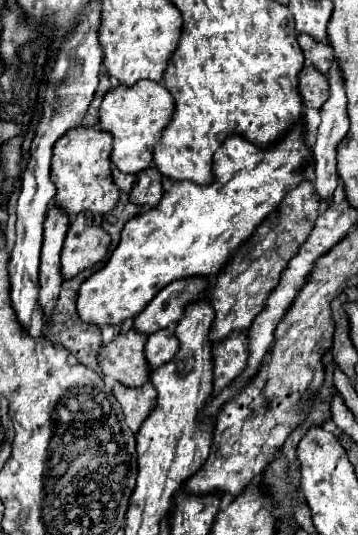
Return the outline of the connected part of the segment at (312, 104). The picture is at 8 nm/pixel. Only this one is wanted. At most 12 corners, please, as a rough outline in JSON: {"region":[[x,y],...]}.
{"region":[[315,66],[299,72],[305,108],[319,108],[329,98],[327,78]]}

